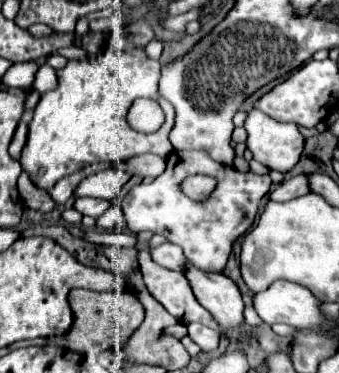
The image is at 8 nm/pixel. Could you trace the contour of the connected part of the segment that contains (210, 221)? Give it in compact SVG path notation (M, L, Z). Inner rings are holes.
M173 150L167 156L167 170L157 176L151 184L131 188L121 202L127 228L131 232L149 230L165 236L183 248L187 260L205 272L221 272L231 254L233 242L243 236L259 210L259 200L269 192L271 178L253 172L239 172L233 166L215 162L205 150ZM191 174L207 174L217 178L217 188L205 202L189 200L181 190L179 182Z

